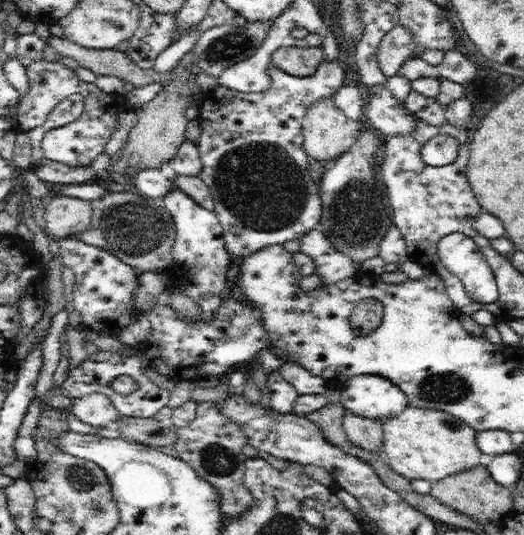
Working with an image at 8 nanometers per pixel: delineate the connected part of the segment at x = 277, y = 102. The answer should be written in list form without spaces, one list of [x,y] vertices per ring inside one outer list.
[[[324,60],[309,76],[295,76],[269,63],[270,87],[266,91],[242,93],[224,86],[204,88],[199,105],[201,134],[196,141],[202,162],[200,179],[209,187],[214,212],[222,226],[226,251],[243,257],[263,247],[300,239],[321,224],[319,184],[310,175],[310,158],[303,149],[303,119],[306,110],[319,99],[333,96],[344,85],[340,64]]]

